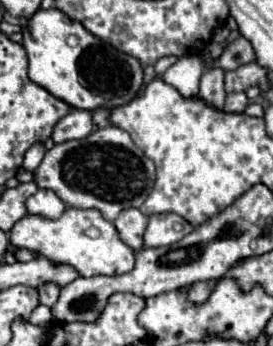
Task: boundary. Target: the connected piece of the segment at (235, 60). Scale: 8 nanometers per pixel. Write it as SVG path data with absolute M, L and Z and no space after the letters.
M239 36L237 40L229 42L227 48L223 50L223 54L219 58L215 58L211 62L211 66L223 66L223 70L237 70L243 64L249 64L255 60L255 52L253 46L249 44L247 38Z

